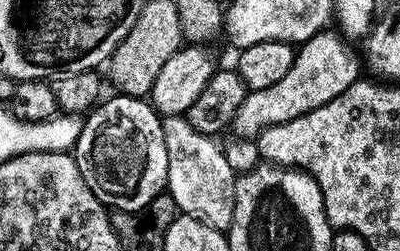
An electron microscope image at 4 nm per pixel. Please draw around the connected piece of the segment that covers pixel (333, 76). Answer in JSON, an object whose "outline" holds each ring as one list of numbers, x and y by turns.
{"outline":[[329,30,318,31,296,48,293,67,287,69,283,81,275,81,271,89,259,89,246,94,243,105,239,105,231,124,231,131,234,131,232,134,236,138,256,140,257,136,269,127,291,121,303,113,311,113,311,109,319,109,319,105,327,105,327,101,339,97,339,93,358,82,356,61,345,52,344,45,337,40,338,32]]}

